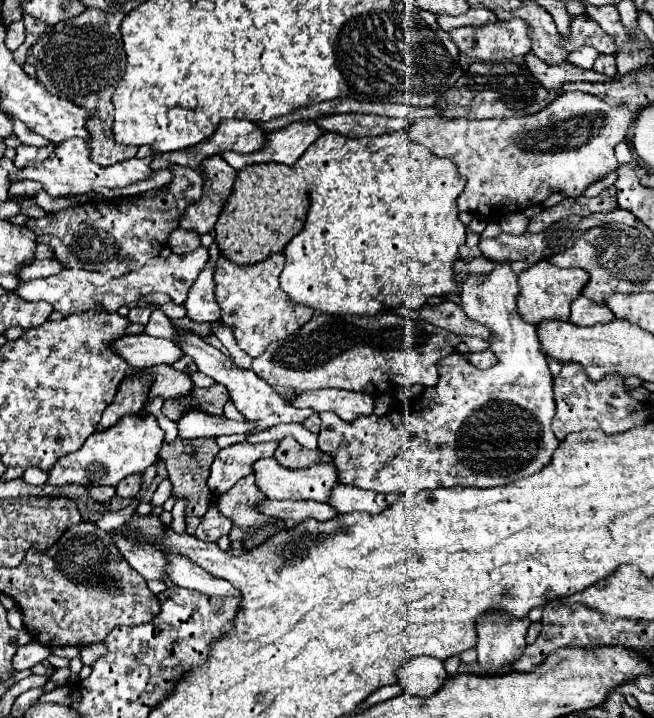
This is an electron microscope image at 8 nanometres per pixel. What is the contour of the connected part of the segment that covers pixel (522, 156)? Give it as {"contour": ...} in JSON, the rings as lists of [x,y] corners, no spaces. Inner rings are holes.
{"contour":[[[562,92],[556,96],[548,108],[530,116],[512,116],[502,120],[448,120],[448,118],[422,118],[408,128],[412,142],[426,146],[432,154],[450,158],[458,174],[466,178],[466,188],[458,196],[458,208],[464,212],[486,214],[478,216],[484,220],[500,220],[508,212],[522,212],[528,206],[542,204],[550,194],[560,192],[566,198],[582,196],[588,186],[606,178],[616,170],[618,160],[614,156],[614,146],[626,138],[636,112],[628,106],[610,106],[598,96],[588,96],[584,92]]]}

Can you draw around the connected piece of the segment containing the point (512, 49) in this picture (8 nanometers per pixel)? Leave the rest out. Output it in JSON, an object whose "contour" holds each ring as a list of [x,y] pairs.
{"contour":[[[514,18],[510,22],[496,20],[484,26],[454,28],[450,38],[456,42],[462,54],[474,56],[484,62],[508,60],[514,56],[526,56],[532,50],[528,36],[530,28],[524,20]]]}

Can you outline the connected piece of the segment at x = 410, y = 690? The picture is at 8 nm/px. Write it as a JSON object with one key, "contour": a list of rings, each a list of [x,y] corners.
{"contour":[[[416,656],[398,670],[398,682],[410,696],[432,696],[446,678],[444,662],[430,656]]]}

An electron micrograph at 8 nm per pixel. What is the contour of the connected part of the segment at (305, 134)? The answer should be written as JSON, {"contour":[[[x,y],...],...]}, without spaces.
{"contour":[[[316,120],[308,122],[292,122],[288,128],[270,132],[268,144],[252,154],[238,154],[238,152],[224,152],[222,158],[232,164],[232,168],[242,170],[248,164],[260,164],[260,162],[284,162],[288,166],[294,166],[300,156],[306,152],[306,148],[322,134],[324,130],[316,124]]]}

